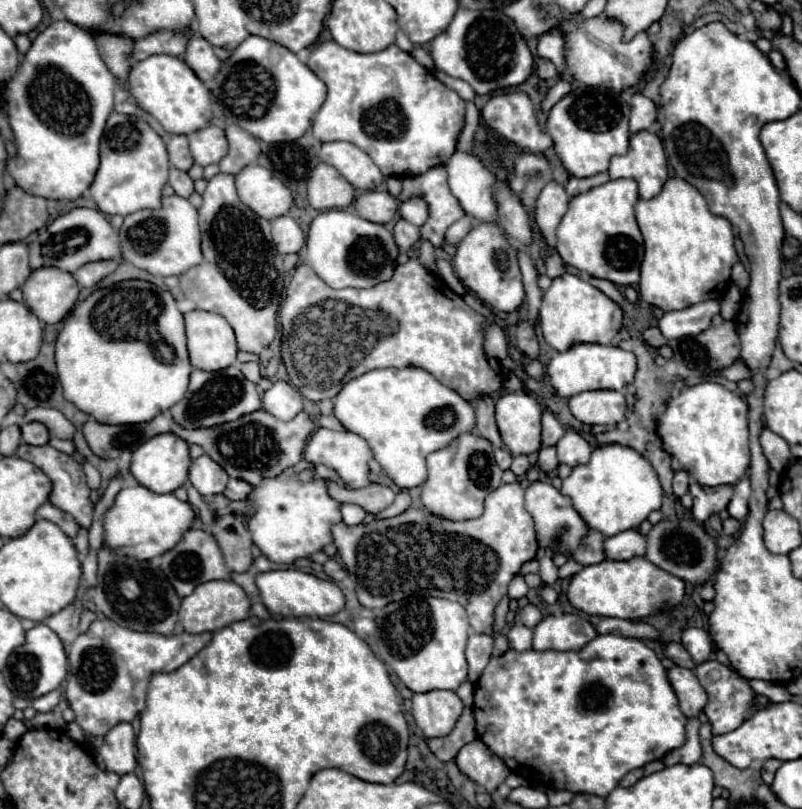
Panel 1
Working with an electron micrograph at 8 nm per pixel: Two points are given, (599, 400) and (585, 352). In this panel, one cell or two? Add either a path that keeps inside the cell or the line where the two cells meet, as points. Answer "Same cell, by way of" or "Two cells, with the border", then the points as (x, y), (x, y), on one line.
Two cells, with the border (566, 401), (570, 397), (574, 397), (574, 395), (578, 395), (578, 393), (583, 393), (584, 391), (607, 389), (612, 391), (624, 392)

